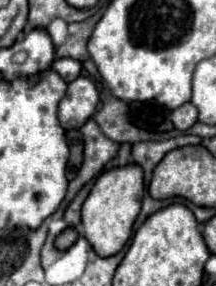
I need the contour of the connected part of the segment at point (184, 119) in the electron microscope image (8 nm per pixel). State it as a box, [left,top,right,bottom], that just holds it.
[170,103,198,131]

